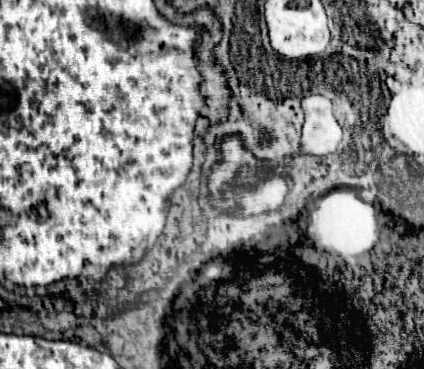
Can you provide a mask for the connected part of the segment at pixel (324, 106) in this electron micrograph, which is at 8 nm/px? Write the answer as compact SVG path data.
M306 96L302 100L306 122L302 128L302 150L324 156L336 152L342 140L342 128L332 114L332 104L324 96Z

